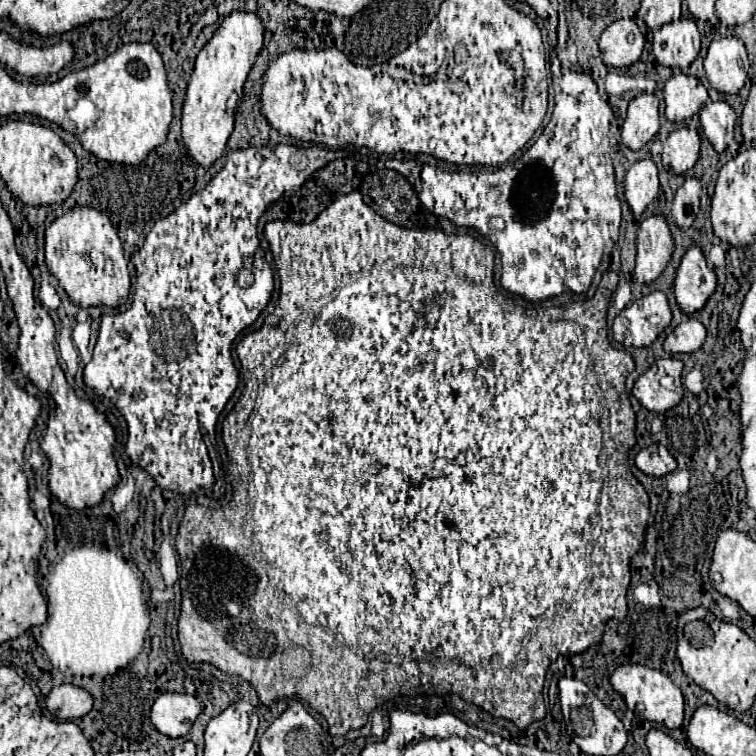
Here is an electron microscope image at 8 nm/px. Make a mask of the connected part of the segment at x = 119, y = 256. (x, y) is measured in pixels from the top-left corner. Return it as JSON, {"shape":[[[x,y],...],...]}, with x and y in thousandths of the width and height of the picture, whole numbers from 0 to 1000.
{"shape":[[[97,274],[75,287],[60,306],[60,345],[99,403],[152,406],[168,398],[173,380],[168,340],[152,300],[131,276]]]}

